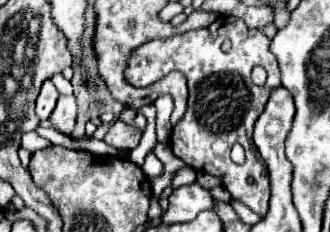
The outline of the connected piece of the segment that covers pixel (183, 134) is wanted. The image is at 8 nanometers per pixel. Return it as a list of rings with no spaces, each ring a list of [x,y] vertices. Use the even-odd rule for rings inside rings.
[[[221,16],[207,28],[141,44],[131,52],[125,68],[125,80],[133,86],[149,86],[167,75],[169,70],[185,74],[189,84],[189,104],[183,120],[171,132],[173,154],[193,170],[203,170],[221,178],[229,194],[259,216],[267,214],[271,192],[267,166],[261,156],[257,156],[251,136],[273,88],[281,84],[279,66],[269,50],[269,44],[271,40],[261,30],[247,28],[241,18]],[[253,66],[263,66],[267,70],[267,84],[263,88],[251,84]],[[235,142],[245,148],[247,158],[243,166],[229,158]],[[249,178],[253,178],[253,182],[249,182]]]

